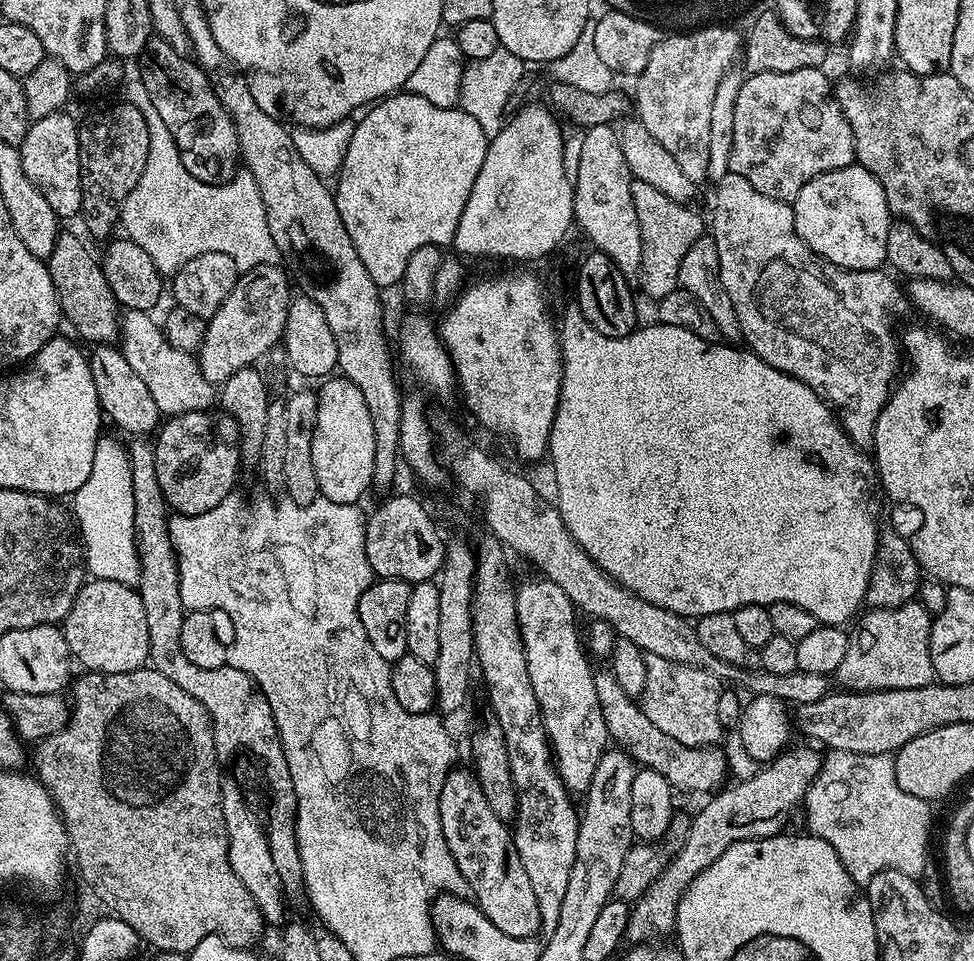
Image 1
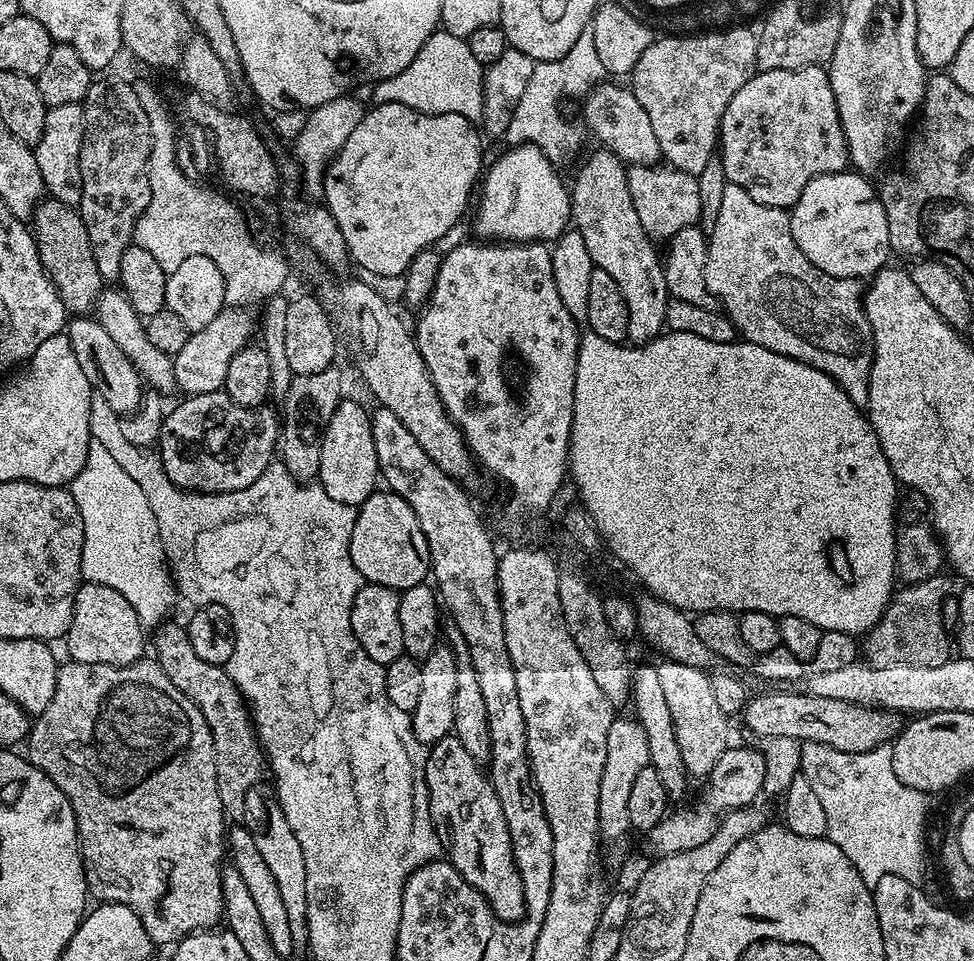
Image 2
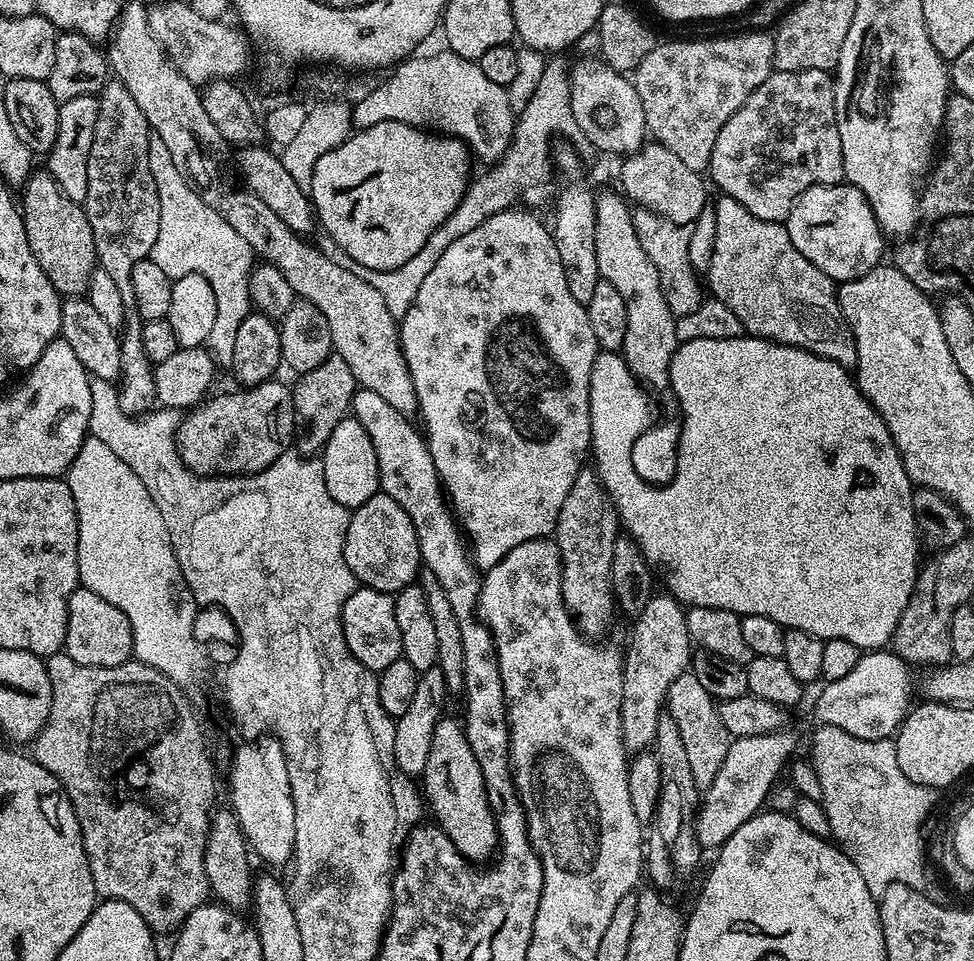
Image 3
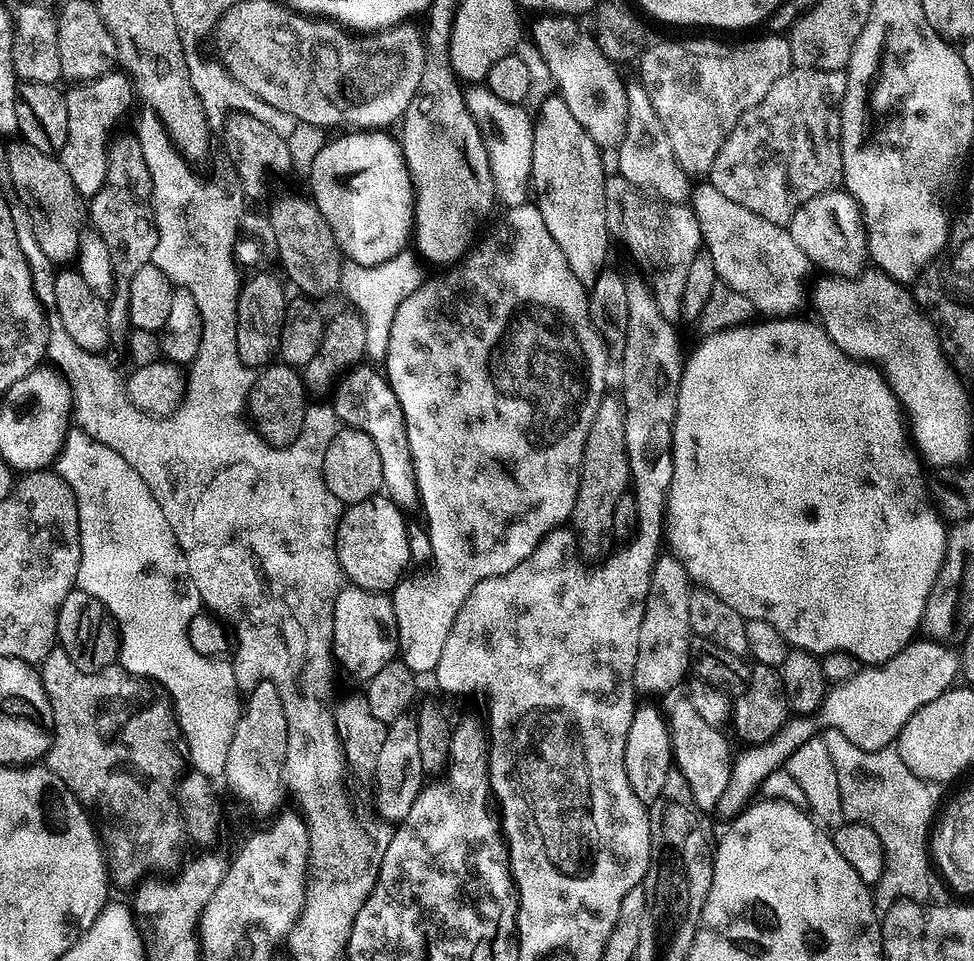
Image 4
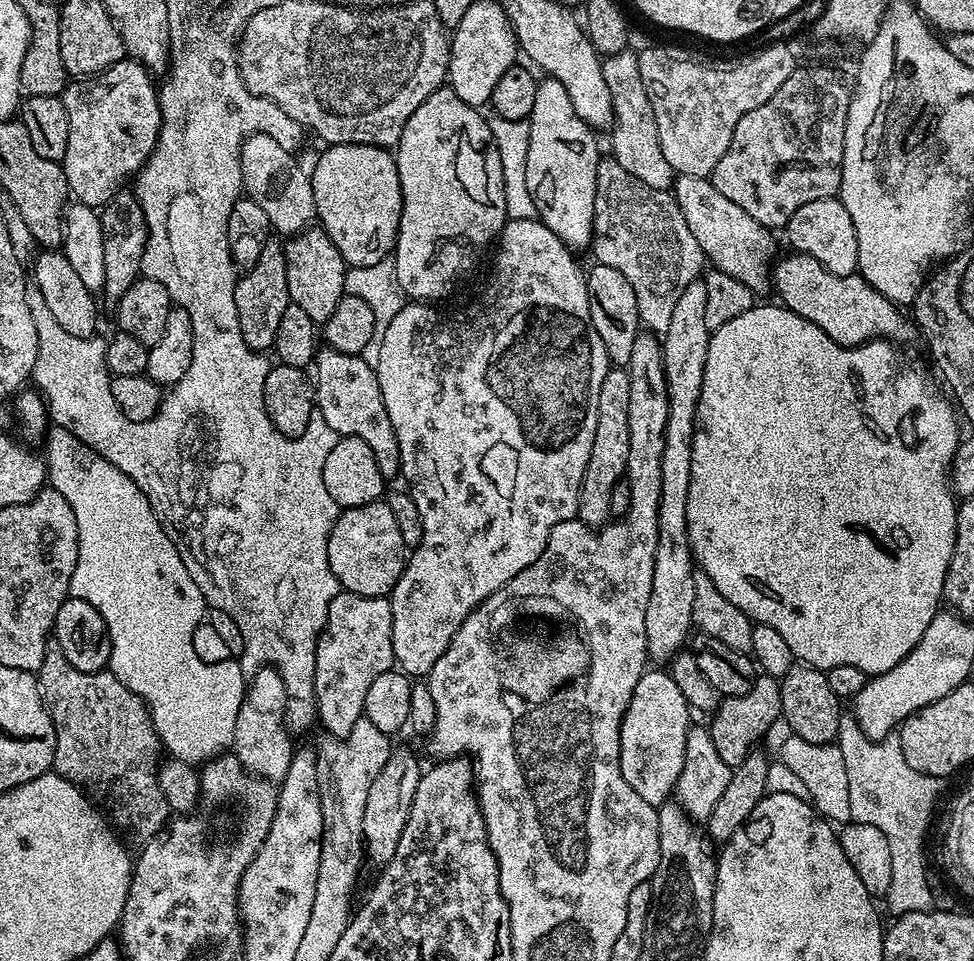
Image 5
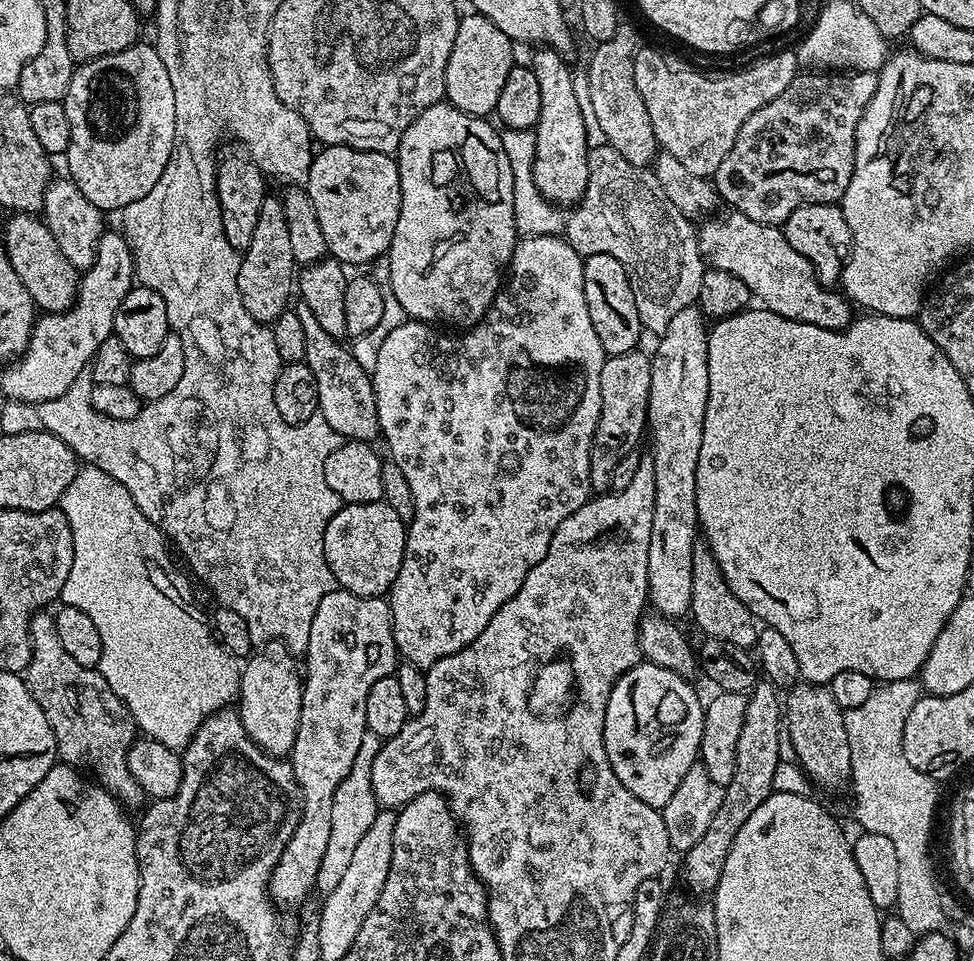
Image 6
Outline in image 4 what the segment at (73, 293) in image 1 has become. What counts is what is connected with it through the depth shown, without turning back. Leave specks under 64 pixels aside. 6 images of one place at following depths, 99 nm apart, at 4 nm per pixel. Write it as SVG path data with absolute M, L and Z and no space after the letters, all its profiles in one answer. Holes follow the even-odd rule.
M23 142L12 144L8 148L8 156L14 189L18 192L18 198L27 205L28 217L33 222L33 234L42 253L56 266L71 265L68 263L71 260L73 263L80 254L80 223L85 223L86 208L81 197L76 195L70 174L66 174L56 156L42 154L42 150Z

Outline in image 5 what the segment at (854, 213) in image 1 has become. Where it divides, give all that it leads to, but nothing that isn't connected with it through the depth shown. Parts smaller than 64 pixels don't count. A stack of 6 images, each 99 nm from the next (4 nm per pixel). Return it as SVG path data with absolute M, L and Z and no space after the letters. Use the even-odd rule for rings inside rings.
M821 198L818 202L806 202L788 220L786 233L795 251L802 256L814 258L830 274L851 276L857 271L858 234L854 230L854 222L850 222L850 214L839 198Z

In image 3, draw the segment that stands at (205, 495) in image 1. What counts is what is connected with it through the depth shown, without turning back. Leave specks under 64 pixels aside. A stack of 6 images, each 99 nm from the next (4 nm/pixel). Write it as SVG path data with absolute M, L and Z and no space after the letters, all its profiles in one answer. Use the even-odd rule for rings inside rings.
M273 378L241 387L240 392L224 392L221 396L209 395L181 419L176 431L176 449L182 462L200 476L251 476L266 470L294 444L294 402L291 387L280 378Z

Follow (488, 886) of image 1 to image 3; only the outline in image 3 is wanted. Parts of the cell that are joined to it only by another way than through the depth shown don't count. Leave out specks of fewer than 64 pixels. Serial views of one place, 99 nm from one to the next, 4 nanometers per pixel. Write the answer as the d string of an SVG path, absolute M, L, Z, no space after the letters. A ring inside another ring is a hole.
M451 714L440 717L434 726L434 738L430 738L430 754L426 754L426 766L422 773L424 780L423 799L426 808L432 811L431 819L454 842L462 855L473 862L491 861L498 852L496 816L488 805L486 786L482 778L482 766L470 750L470 742L464 733L463 723Z

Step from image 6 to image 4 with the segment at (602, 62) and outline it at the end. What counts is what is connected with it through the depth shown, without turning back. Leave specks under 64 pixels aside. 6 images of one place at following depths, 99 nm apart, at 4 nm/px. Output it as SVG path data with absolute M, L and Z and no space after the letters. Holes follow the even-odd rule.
M639 79L627 81L628 89L628 118L626 130L616 148L618 152L619 176L626 178L641 192L649 193L657 200L669 200L671 204L682 204L690 196L690 177L678 166L678 158L674 158L674 150L670 150L670 138L666 138L666 130L650 102L650 94L646 94Z

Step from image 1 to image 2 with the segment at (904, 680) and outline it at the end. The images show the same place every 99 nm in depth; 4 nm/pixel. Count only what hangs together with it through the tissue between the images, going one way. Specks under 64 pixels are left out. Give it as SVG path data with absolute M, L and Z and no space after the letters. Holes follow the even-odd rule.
M944 574L932 576L926 582L904 584L889 600L880 621L866 633L862 652L867 663L877 668L895 664L942 666L950 659L950 632L942 622L942 602L953 595L954 588Z

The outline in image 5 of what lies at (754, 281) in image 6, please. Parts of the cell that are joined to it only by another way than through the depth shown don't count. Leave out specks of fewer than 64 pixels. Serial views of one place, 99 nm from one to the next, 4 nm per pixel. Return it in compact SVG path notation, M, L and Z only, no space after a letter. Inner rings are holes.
M799 254L791 255L785 260L783 258L777 259L770 273L774 292L776 288L777 294L780 295L778 297L779 303L783 307L789 308L791 312L796 312L802 318L806 318L814 326L818 326L830 338L834 338L834 342L847 348L859 348L861 344L871 340L890 340L903 346L903 344L910 343L912 339L917 339L918 329L915 323L905 313L904 317L900 313L903 311L897 304L890 302L890 298L878 294L878 290L874 290L874 286L870 286L870 282L866 282L863 276L859 274L851 276L830 274L830 270L826 270L814 258Z

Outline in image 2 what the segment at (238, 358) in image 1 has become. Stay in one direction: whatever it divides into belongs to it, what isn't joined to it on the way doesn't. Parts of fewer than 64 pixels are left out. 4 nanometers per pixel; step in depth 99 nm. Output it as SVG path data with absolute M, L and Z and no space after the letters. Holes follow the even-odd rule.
M225 306L218 314L218 318L210 322L210 326L189 335L186 346L178 350L172 361L176 386L181 393L184 391L188 396L197 396L223 389L226 370L234 359L234 354L248 347L258 328L257 317L255 315L252 317L248 312L251 311L244 306Z

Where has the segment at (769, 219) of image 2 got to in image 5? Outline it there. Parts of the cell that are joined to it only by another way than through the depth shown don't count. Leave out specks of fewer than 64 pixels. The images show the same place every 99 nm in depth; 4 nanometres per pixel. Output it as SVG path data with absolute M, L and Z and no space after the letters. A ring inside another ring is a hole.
M677 175L674 195L682 210L682 218L686 218L686 226L690 226L690 234L694 234L694 238L698 238L698 246L702 246L705 261L712 268L738 278L738 282L746 282L754 294L760 294L767 288L769 291L770 273L778 256L776 240L772 237L775 235L750 218L742 206L734 206L726 194L718 194L707 176Z

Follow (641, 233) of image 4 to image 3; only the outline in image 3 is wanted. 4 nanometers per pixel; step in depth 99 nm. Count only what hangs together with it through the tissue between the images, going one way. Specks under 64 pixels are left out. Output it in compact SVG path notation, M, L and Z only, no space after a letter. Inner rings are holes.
M641 207L633 211L632 221L638 234L638 242L642 242L642 250L650 254L650 262L654 262L654 270L658 270L658 278L666 294L666 306L670 306L673 316L691 314L693 310L698 310L698 306L706 298L706 292L702 287L701 277L694 266L690 266L691 227L687 224L675 224L670 222L670 218Z

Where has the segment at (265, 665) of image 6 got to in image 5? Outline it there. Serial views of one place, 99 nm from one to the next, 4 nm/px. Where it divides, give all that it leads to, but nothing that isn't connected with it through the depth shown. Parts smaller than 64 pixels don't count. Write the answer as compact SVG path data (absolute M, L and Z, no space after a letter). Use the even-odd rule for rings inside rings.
M261 668L247 681L244 701L238 710L238 726L234 726L232 748L242 766L263 780L282 782L286 778L286 770L290 770L294 743L292 744L293 737L289 733L288 723L284 720L287 705L286 686L275 668Z

